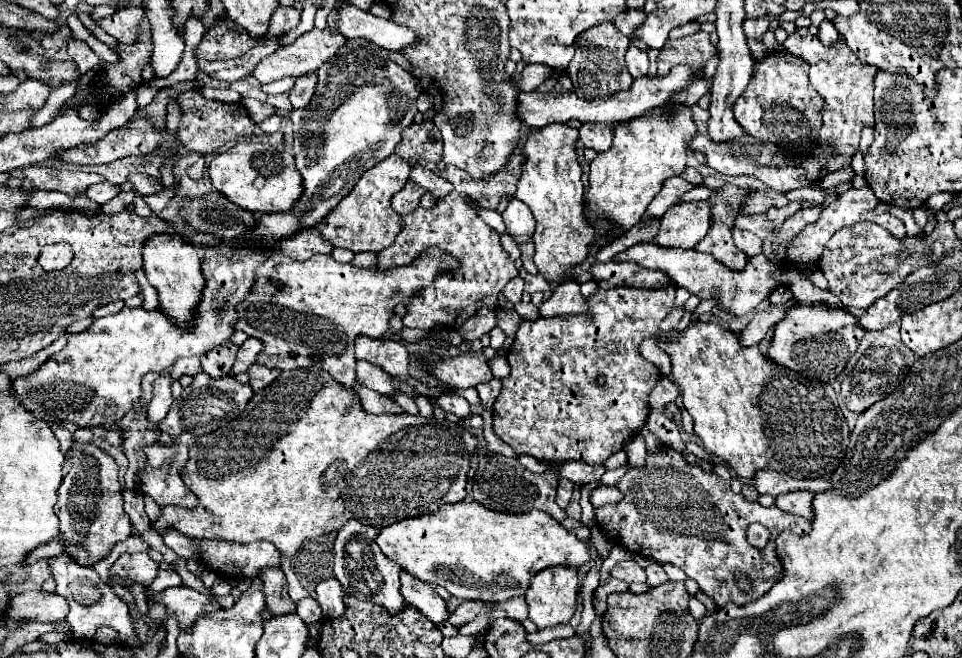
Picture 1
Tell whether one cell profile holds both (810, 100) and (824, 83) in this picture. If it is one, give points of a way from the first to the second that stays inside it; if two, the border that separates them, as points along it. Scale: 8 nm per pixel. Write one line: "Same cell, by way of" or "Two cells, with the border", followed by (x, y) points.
Two cells, with the border (784, 50), (808, 63), (810, 84), (820, 94), (822, 100), (824, 100), (822, 110), (823, 122), (817, 142), (815, 143), (816, 150)

